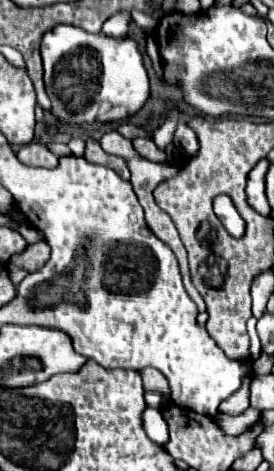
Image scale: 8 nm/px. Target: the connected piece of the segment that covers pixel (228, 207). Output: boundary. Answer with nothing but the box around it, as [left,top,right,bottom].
[213,195,243,237]

